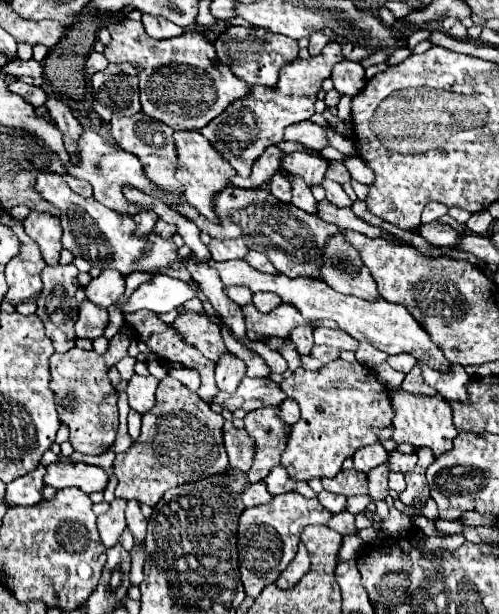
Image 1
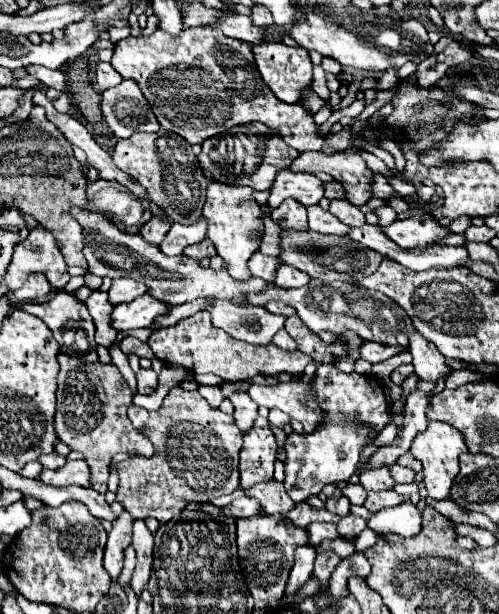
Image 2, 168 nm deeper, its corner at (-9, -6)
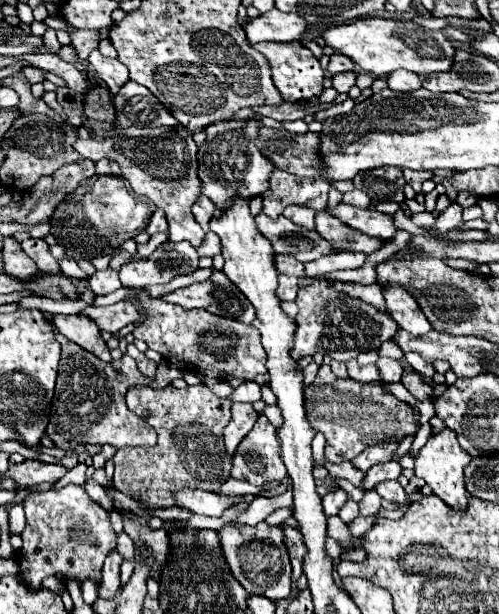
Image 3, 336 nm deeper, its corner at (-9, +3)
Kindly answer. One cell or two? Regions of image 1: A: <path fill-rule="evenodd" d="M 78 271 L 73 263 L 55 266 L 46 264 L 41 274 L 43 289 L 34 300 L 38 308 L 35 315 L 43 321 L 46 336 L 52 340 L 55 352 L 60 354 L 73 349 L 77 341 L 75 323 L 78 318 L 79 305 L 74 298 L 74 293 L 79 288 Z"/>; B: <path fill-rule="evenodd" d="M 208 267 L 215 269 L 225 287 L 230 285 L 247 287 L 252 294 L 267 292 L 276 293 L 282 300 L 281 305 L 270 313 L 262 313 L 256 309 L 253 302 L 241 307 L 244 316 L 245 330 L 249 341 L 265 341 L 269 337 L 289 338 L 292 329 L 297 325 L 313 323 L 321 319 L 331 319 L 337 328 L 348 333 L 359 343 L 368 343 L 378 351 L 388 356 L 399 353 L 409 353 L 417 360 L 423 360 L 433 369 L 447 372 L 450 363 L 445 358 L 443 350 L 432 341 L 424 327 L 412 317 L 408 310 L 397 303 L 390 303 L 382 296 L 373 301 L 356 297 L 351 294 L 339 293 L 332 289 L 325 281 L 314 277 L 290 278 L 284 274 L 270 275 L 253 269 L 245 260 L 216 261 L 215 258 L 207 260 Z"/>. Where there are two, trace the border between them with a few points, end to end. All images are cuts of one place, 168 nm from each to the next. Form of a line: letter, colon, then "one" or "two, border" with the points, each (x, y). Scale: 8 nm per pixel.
A: one
B: two, border (282, 303), (291, 304), (307, 322)

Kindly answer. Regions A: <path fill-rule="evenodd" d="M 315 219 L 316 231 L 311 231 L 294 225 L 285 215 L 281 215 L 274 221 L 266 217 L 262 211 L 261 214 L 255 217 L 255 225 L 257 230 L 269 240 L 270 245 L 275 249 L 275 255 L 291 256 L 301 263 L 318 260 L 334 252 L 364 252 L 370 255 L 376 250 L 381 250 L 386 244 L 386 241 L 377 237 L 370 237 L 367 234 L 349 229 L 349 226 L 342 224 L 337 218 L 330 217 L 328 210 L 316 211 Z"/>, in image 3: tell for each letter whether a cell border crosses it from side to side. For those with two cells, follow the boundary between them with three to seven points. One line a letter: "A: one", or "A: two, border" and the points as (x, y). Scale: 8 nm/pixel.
A: two, border (316, 230), (326, 241), (335, 251)

